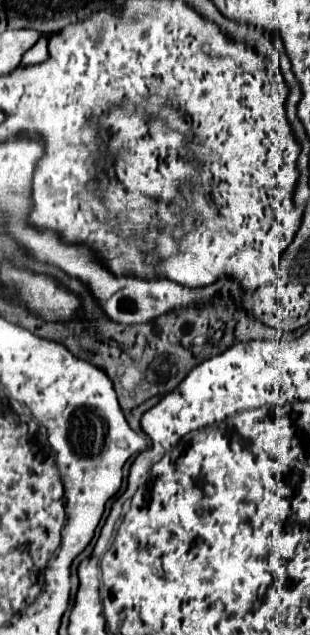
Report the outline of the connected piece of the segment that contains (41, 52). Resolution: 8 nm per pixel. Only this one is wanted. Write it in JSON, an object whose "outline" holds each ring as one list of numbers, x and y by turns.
{"outline":[[38,41,34,47,28,49,28,53,24,53,20,67,28,67,28,65,38,65,44,63,48,59,48,41]]}

